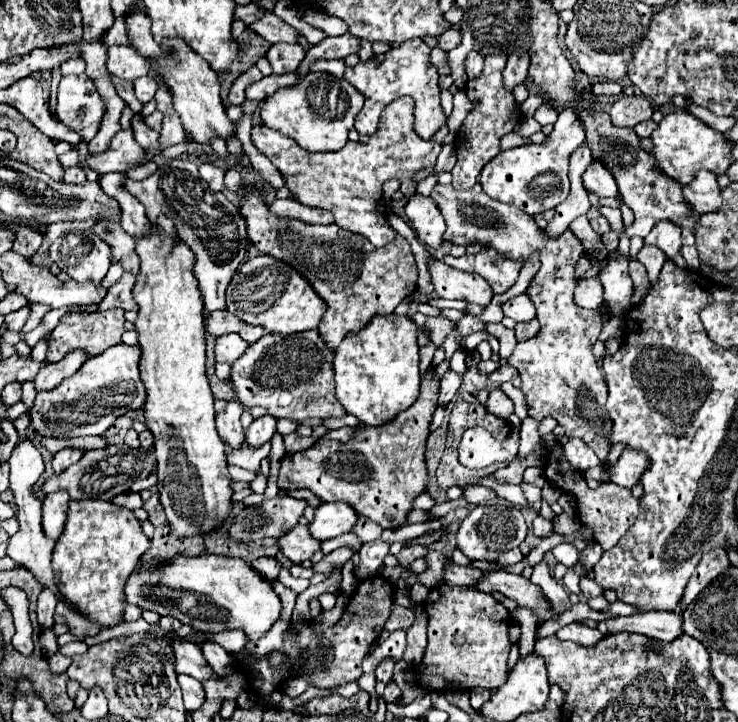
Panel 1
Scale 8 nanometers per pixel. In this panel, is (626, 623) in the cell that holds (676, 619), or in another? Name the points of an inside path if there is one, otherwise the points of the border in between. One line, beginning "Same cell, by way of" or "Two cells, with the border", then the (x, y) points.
Same cell, by way of (651, 623)

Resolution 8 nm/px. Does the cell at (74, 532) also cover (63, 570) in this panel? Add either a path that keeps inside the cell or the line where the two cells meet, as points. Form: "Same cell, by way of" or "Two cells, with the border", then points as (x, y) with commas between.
Same cell, by way of (77, 554)

